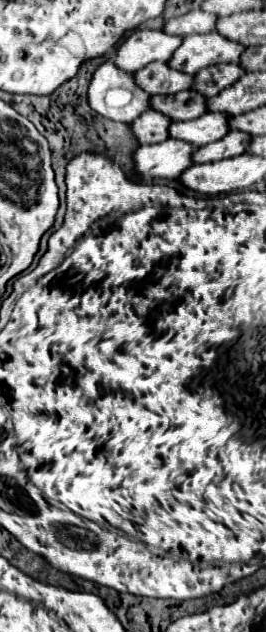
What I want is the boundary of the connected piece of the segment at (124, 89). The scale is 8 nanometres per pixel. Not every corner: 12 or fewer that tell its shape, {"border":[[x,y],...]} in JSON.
{"border":[[105,61],[89,83],[89,105],[131,123],[147,93]]}

